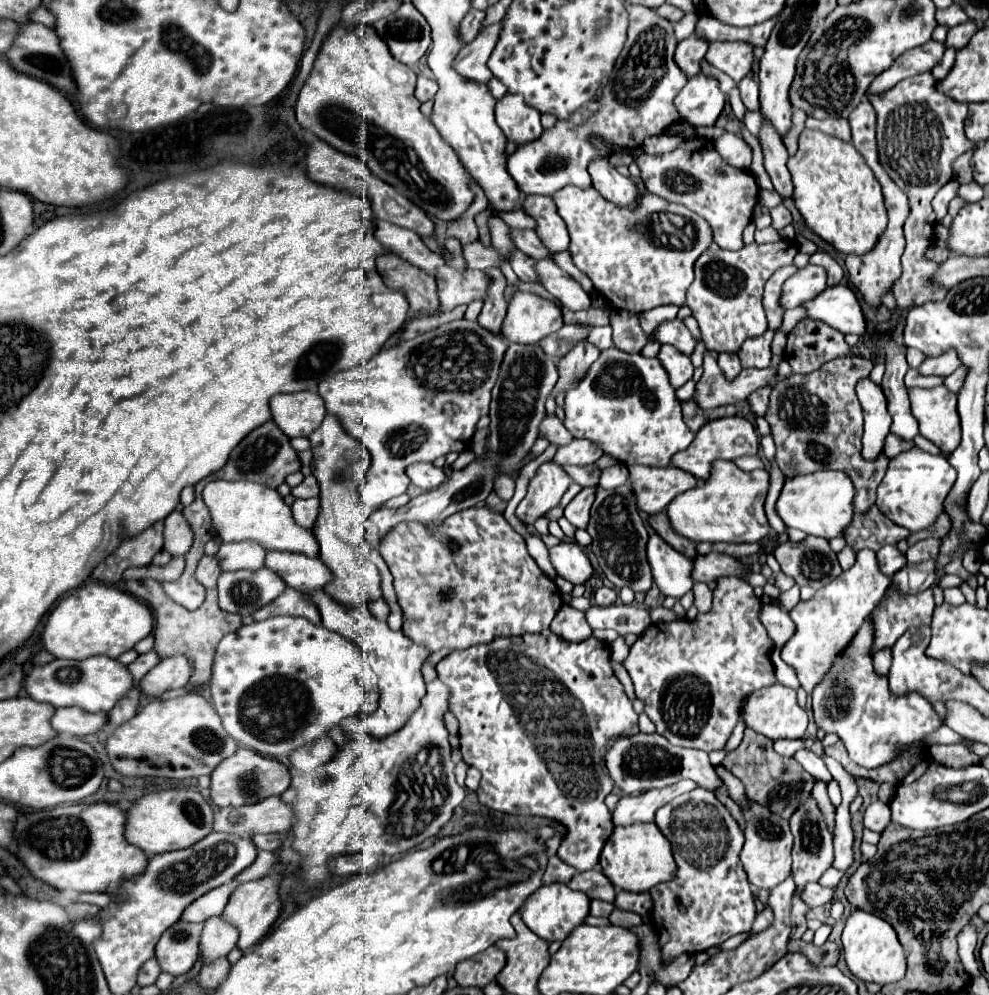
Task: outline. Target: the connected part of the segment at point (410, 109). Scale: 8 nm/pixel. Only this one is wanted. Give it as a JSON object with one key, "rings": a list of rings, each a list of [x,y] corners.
{"rings":[[[337,24],[323,40],[313,70],[299,92],[297,122],[333,148],[357,156],[375,176],[415,202],[425,214],[453,222],[473,202],[473,192],[469,190],[471,174],[463,168],[455,150],[439,136],[433,122],[421,114],[413,92],[415,72],[389,54],[389,48],[371,24],[359,24],[355,30]]]}

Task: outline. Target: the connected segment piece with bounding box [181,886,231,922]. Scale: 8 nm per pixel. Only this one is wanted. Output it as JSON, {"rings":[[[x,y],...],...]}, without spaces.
{"rings":[[[217,886],[215,890],[209,890],[207,894],[197,898],[195,902],[191,902],[183,910],[181,920],[183,922],[205,922],[207,918],[223,912],[223,908],[229,902],[229,896],[231,896],[231,888],[229,886]]]}

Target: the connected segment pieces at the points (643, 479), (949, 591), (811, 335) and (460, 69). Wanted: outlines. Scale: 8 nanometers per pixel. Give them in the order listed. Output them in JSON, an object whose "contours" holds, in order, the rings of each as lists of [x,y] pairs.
{"contours":[[[[629,466],[629,478],[637,496],[637,504],[647,514],[665,512],[675,496],[699,484],[693,474],[677,466]]],[[[958,587],[947,588],[943,592],[943,600],[947,604],[963,604],[965,602],[965,596],[961,594],[961,590]]],[[[805,318],[787,334],[785,360],[797,374],[811,374],[825,362],[847,356],[851,348],[843,340],[843,334],[825,322]]],[[[493,24],[487,30],[479,32],[473,42],[465,44],[459,50],[457,58],[453,60],[453,68],[457,70],[457,74],[461,74],[461,78],[471,82],[481,82],[481,84],[489,82],[493,74],[487,68],[487,60],[497,44],[499,32],[501,32],[501,24]]]]}

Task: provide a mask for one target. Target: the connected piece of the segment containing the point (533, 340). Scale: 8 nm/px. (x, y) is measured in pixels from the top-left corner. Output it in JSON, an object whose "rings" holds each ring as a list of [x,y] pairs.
{"rings":[[[517,290],[507,306],[501,334],[509,342],[537,344],[561,326],[561,310],[551,300]]]}

